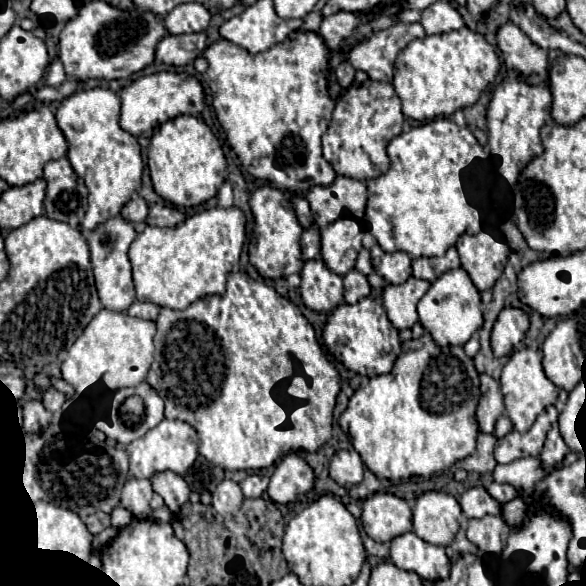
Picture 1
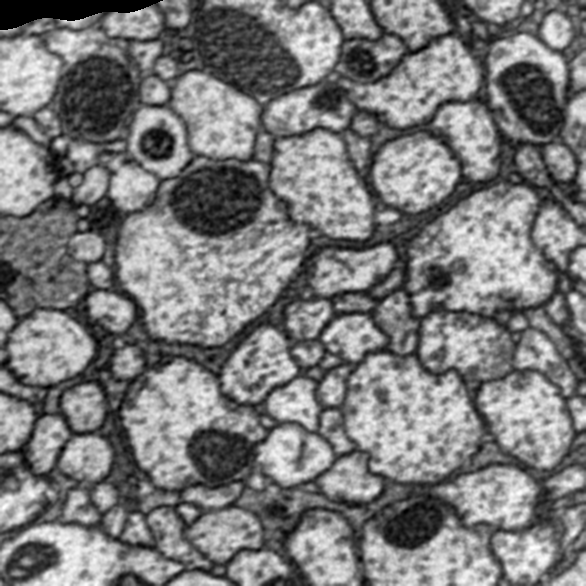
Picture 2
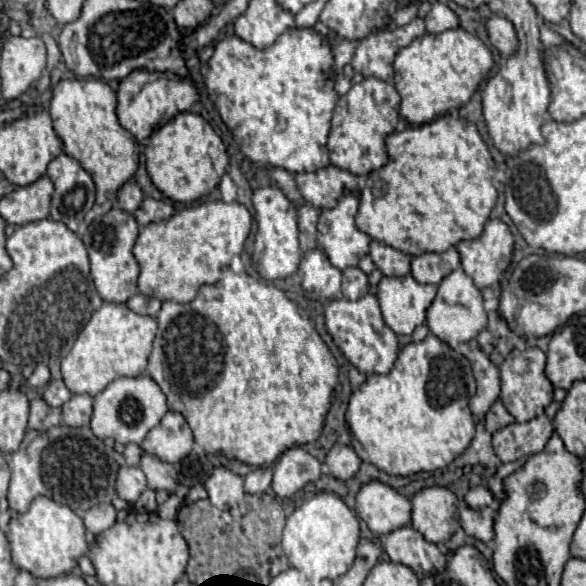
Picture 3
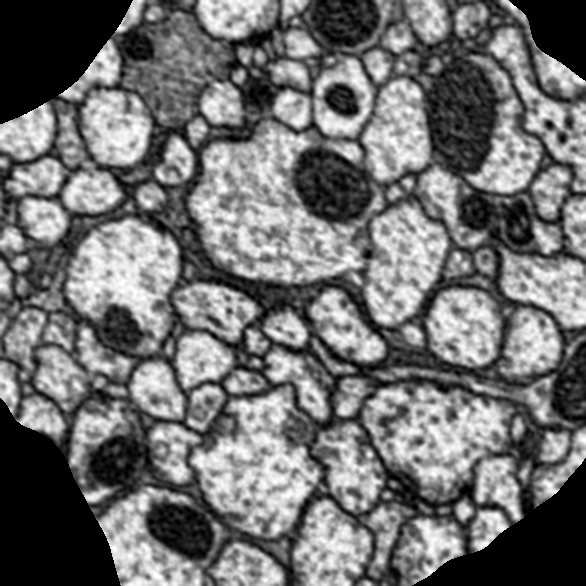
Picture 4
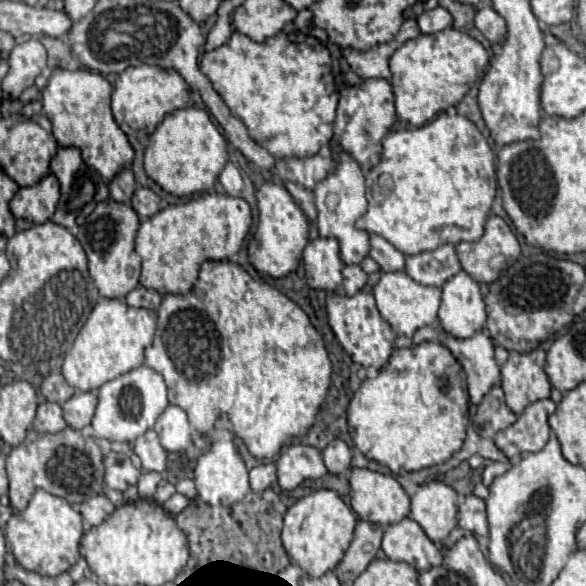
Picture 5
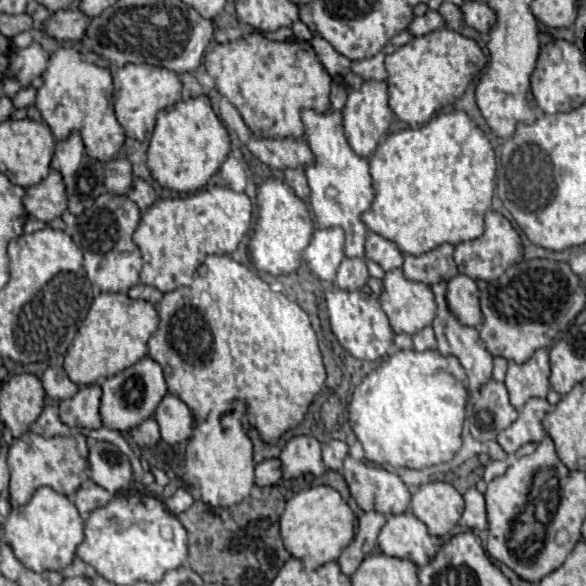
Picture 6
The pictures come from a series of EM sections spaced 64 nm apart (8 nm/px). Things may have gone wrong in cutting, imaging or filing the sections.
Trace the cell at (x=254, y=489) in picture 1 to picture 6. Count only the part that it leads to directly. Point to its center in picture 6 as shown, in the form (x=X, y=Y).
(x=268, y=474)

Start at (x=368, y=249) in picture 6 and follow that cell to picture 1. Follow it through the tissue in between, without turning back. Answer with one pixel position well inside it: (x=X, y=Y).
(x=395, y=267)

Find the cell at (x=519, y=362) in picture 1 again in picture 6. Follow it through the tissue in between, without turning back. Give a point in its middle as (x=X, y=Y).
(x=527, y=380)

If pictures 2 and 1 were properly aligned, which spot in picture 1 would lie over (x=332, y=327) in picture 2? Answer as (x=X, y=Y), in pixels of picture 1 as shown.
(x=331, y=258)

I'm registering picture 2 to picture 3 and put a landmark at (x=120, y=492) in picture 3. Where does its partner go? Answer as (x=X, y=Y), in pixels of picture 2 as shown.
(x=77, y=141)

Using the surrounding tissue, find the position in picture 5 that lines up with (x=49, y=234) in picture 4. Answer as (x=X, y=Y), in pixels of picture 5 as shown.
(x=439, y=497)

